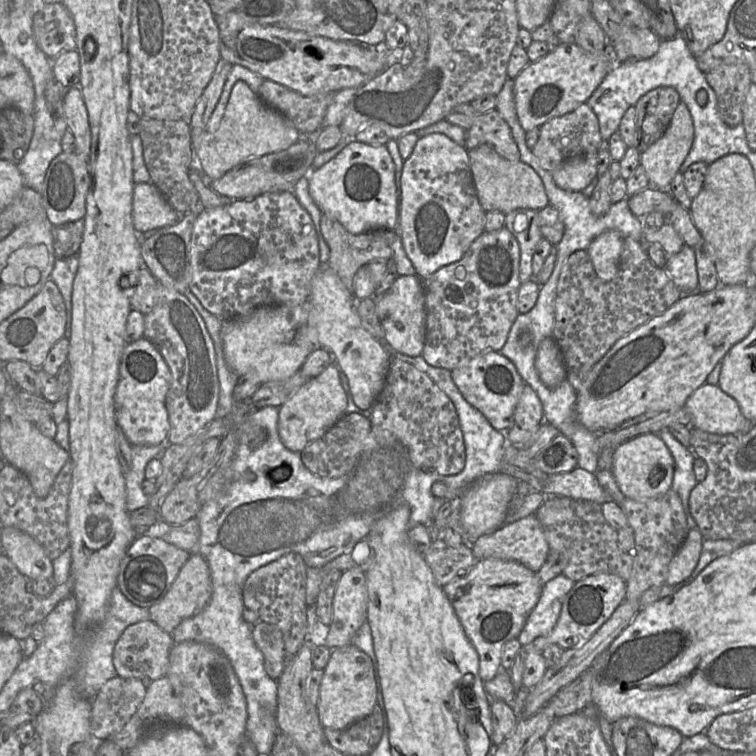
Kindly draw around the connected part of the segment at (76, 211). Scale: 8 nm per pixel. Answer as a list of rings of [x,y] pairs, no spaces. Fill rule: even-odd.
[[[61,152],[50,163],[40,193],[49,221],[55,225],[83,219],[86,214],[86,198],[92,187],[92,177],[87,160],[81,159],[75,152]]]

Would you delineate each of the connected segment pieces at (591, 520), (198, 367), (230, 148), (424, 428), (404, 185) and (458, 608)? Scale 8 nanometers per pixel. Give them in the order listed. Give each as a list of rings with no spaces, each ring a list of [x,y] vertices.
[[[549,496],[536,511],[536,517],[541,523],[546,540],[551,551],[567,551],[569,562],[562,571],[562,575],[578,582],[589,575],[608,573],[621,577],[627,582],[630,578],[635,558],[635,540],[633,529],[627,526],[616,530],[606,521],[602,507],[596,502],[575,500],[563,496]]]
[[[158,284],[156,303],[153,309],[144,315],[143,337],[158,349],[171,373],[171,385],[165,400],[170,423],[167,444],[182,443],[217,417],[219,380],[213,341],[203,318],[186,296],[162,284]]]
[[[239,81],[232,88],[219,128],[213,133],[194,135],[192,148],[205,174],[213,181],[242,162],[287,149],[301,136],[288,118],[266,105],[245,82]]]
[[[392,358],[384,387],[370,410],[371,431],[379,444],[403,445],[412,464],[439,475],[457,475],[465,466],[465,445],[456,409],[424,372]]]
[[[430,133],[428,135],[420,137],[419,140],[416,142],[412,154],[409,156],[409,158],[404,160],[399,182],[398,233],[400,235],[404,251],[412,263],[416,271],[416,275],[423,279],[432,275],[441,267],[459,261],[464,255],[464,253],[469,249],[473,241],[485,232],[485,218],[486,211],[483,209],[478,200],[476,189],[473,182],[473,177],[471,174],[469,150],[457,144],[445,134]]]
[[[487,558],[477,560],[468,572],[442,588],[465,635],[479,655],[478,676],[484,682],[491,680],[502,669],[503,645],[507,641],[517,639],[529,614],[539,601],[543,585],[537,572],[517,561]]]

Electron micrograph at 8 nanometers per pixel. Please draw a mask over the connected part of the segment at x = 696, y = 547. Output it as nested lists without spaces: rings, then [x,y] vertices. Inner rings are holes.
[[[688,512],[689,532],[673,556],[665,581],[665,585],[676,585],[686,580],[694,571],[699,561],[704,538],[696,528],[696,524]]]

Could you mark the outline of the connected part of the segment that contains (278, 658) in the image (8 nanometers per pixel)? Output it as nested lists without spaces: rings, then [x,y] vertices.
[[[261,620],[253,625],[252,637],[264,656],[265,671],[277,681],[286,665],[286,650],[282,632],[275,625]]]

